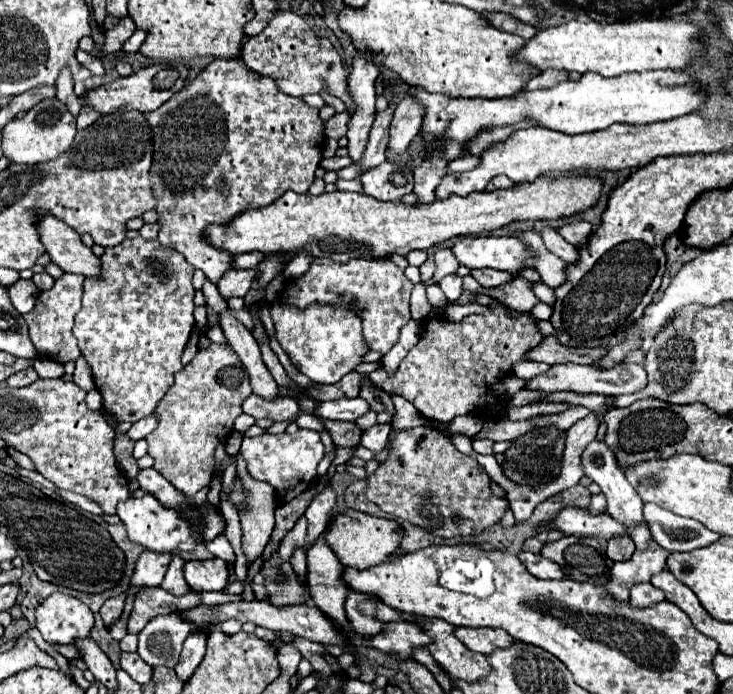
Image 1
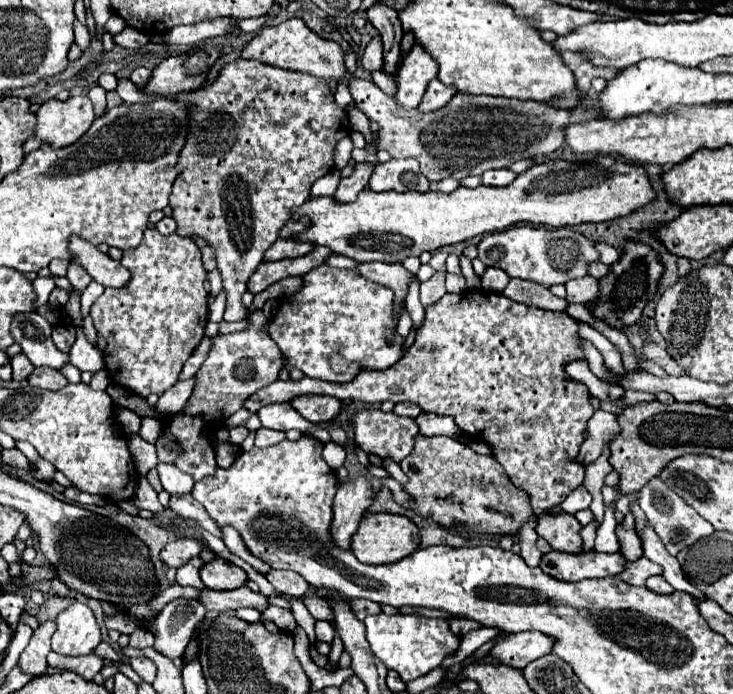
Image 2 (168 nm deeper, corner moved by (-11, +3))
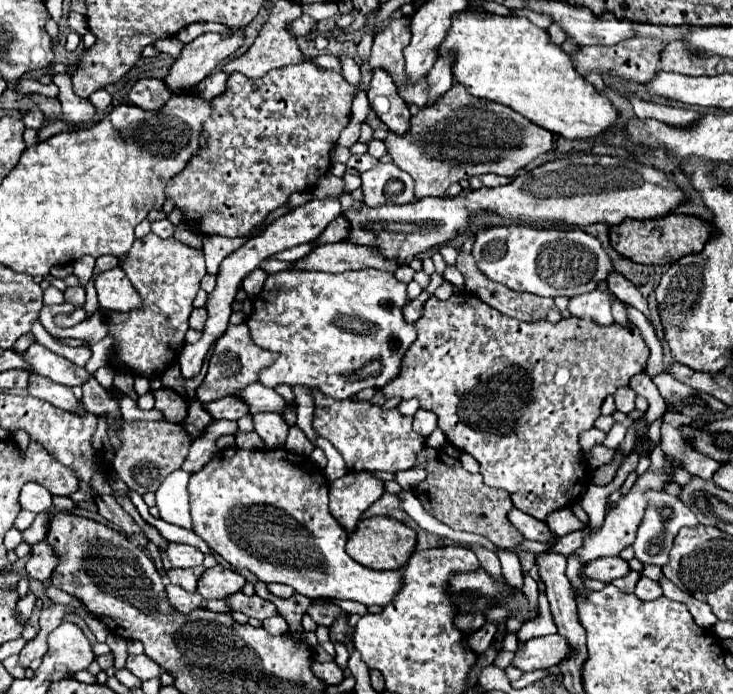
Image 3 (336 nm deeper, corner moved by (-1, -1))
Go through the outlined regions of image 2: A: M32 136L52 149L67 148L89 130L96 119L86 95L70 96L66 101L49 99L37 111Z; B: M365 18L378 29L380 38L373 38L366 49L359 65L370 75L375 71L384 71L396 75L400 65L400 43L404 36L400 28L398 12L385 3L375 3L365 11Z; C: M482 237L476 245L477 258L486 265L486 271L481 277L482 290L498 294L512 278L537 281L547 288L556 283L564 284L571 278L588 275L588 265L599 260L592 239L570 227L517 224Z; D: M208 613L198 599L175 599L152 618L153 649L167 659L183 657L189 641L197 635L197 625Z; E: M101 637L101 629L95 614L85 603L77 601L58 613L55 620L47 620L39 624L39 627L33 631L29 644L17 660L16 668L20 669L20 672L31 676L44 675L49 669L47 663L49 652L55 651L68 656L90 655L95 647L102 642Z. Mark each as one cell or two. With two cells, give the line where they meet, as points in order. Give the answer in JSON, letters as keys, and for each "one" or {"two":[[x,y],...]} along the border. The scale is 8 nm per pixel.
{"A":"one","B":{"two":[[380,38],[383,59],[385,61],[384,70]]},"C":{"two":[[486,267],[497,266],[512,277]]},"D":"one","E":{"two":[[54,620],[55,629],[49,641],[52,650]]}}

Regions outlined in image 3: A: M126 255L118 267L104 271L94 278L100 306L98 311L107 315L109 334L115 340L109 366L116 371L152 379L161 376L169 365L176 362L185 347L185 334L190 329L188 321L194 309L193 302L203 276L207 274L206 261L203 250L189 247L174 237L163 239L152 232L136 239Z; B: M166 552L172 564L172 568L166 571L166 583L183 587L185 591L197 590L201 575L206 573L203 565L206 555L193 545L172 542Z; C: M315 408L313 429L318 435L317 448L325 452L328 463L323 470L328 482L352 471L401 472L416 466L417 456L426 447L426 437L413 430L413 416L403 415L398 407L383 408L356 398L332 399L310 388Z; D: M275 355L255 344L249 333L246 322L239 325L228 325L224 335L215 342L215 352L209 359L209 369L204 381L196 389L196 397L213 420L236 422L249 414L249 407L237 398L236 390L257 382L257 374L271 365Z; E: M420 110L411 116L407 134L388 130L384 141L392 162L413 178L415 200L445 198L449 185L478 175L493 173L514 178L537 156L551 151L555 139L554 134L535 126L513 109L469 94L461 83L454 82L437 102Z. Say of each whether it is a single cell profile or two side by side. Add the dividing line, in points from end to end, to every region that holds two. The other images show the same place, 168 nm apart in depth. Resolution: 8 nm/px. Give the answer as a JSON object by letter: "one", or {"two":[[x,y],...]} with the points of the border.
{"A":{"two":[[119,266],[141,297],[141,305],[137,309],[126,312],[106,311],[100,307]]},"B":{"two":[[202,565],[187,567],[172,568]]},"C":{"two":[[318,436],[324,438],[340,454],[348,471]]},"D":{"two":[[234,395],[215,398],[203,405]]},"E":"one"}

